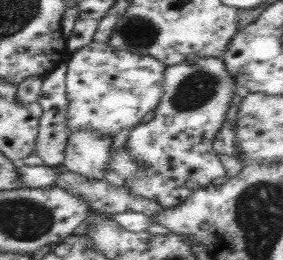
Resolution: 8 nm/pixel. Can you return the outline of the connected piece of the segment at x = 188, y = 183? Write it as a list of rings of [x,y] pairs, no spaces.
[[[199,58],[195,63],[183,62],[166,66],[164,94],[155,107],[155,116],[147,123],[137,124],[126,141],[128,154],[144,168],[136,178],[125,181],[124,187],[133,195],[156,199],[163,207],[170,208],[187,199],[192,191],[203,189],[223,178],[226,171],[212,143],[221,129],[221,124],[225,121],[225,114],[230,113],[235,105],[236,86],[237,82],[229,74],[221,58]]]

